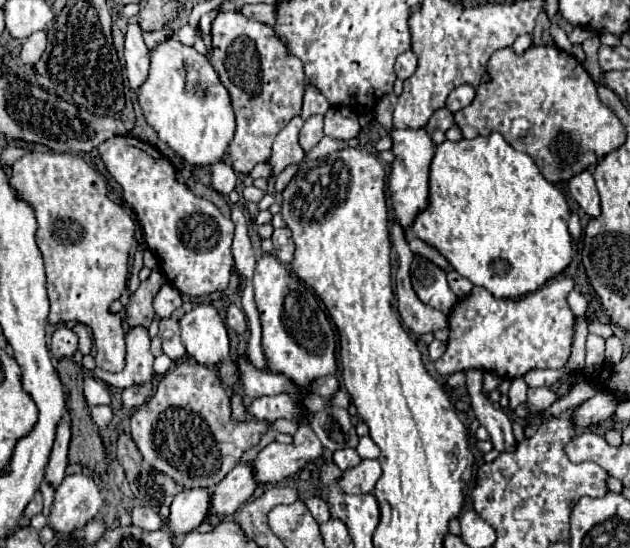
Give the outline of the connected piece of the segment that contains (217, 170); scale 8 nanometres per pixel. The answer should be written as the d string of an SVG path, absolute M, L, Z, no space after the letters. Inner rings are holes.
M217 161L211 165L211 183L213 187L223 193L223 195L229 195L233 189L235 189L235 183L237 183L237 175L233 171L233 167L225 161Z

